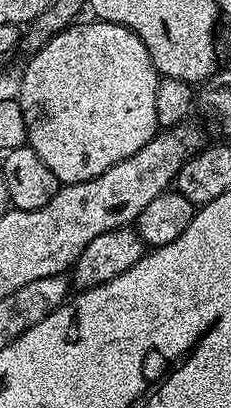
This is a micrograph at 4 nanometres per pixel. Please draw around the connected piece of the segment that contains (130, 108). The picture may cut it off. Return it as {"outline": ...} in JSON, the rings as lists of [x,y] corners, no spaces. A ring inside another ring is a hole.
{"outline":[[[76,22],[61,33],[57,33],[57,37],[53,37],[40,51],[36,51],[26,60],[27,68],[23,71],[23,80],[20,81],[19,92],[17,92],[19,104],[25,113],[26,146],[31,147],[33,153],[37,153],[37,157],[41,157],[41,161],[45,161],[49,173],[53,173],[53,177],[57,177],[60,184],[63,185],[89,181],[93,177],[105,173],[105,169],[113,169],[113,165],[117,165],[117,161],[125,161],[125,157],[133,157],[133,153],[137,153],[137,149],[145,149],[145,145],[149,145],[149,141],[160,130],[157,121],[157,85],[161,76],[153,65],[153,61],[149,57],[149,49],[145,49],[141,37],[137,37],[137,33],[133,33],[129,28],[116,23],[83,22]]]}

